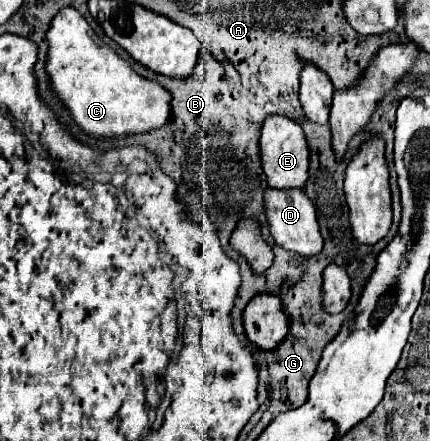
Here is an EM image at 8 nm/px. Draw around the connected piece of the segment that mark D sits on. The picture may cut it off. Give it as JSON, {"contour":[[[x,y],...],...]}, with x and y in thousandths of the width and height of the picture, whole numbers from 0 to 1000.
{"contour":[[[619,426],[614,431],[614,481],[623,494],[623,517],[642,553],[651,553],[660,567],[688,571],[698,580],[730,580],[749,571],[749,535],[735,499],[735,472],[707,444],[698,426],[670,426],[670,431],[647,431],[647,426]]]}

